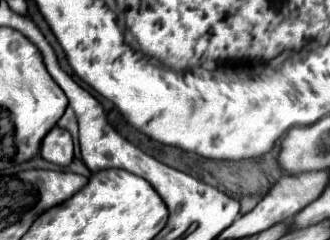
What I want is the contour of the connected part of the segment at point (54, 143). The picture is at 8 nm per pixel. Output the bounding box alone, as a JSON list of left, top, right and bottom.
[41,126,73,166]

